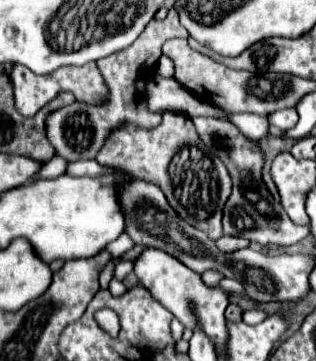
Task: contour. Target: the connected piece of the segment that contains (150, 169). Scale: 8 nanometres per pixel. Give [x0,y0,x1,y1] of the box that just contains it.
[95,112,231,240]

